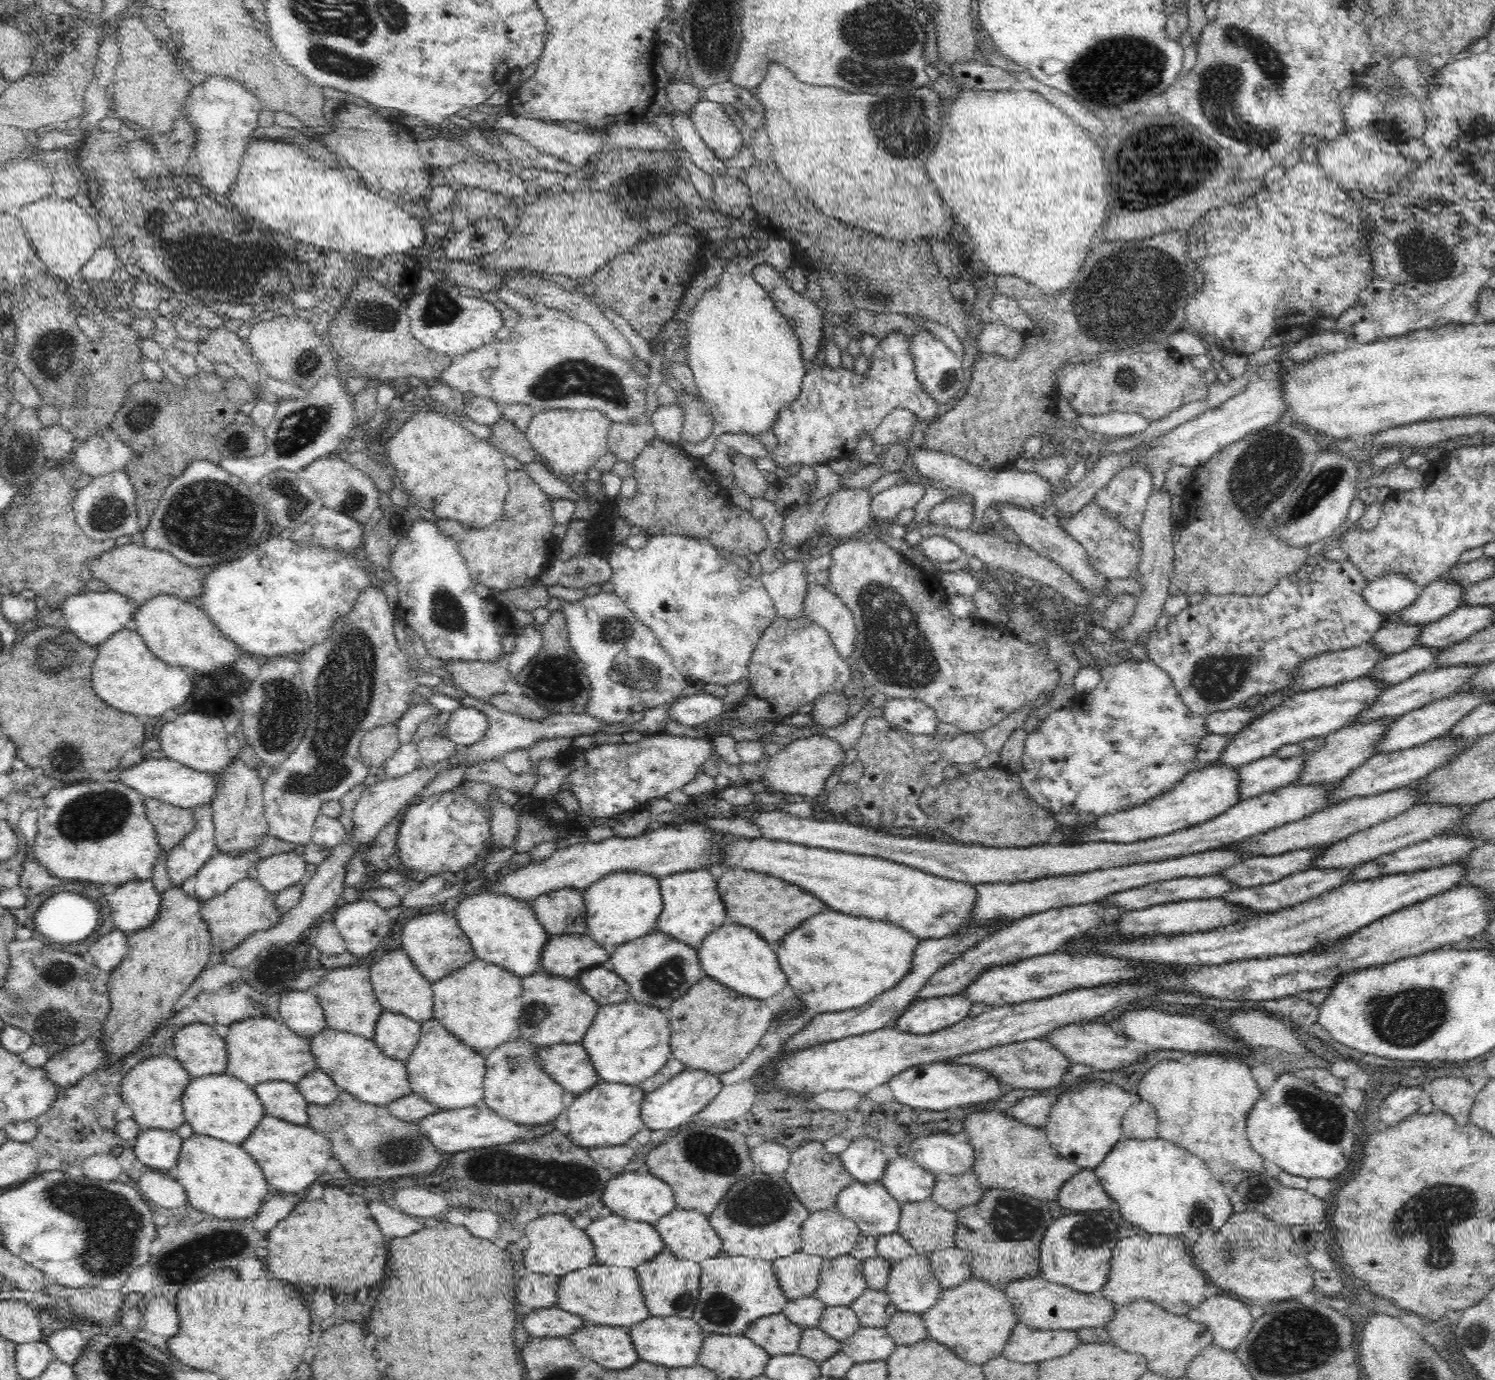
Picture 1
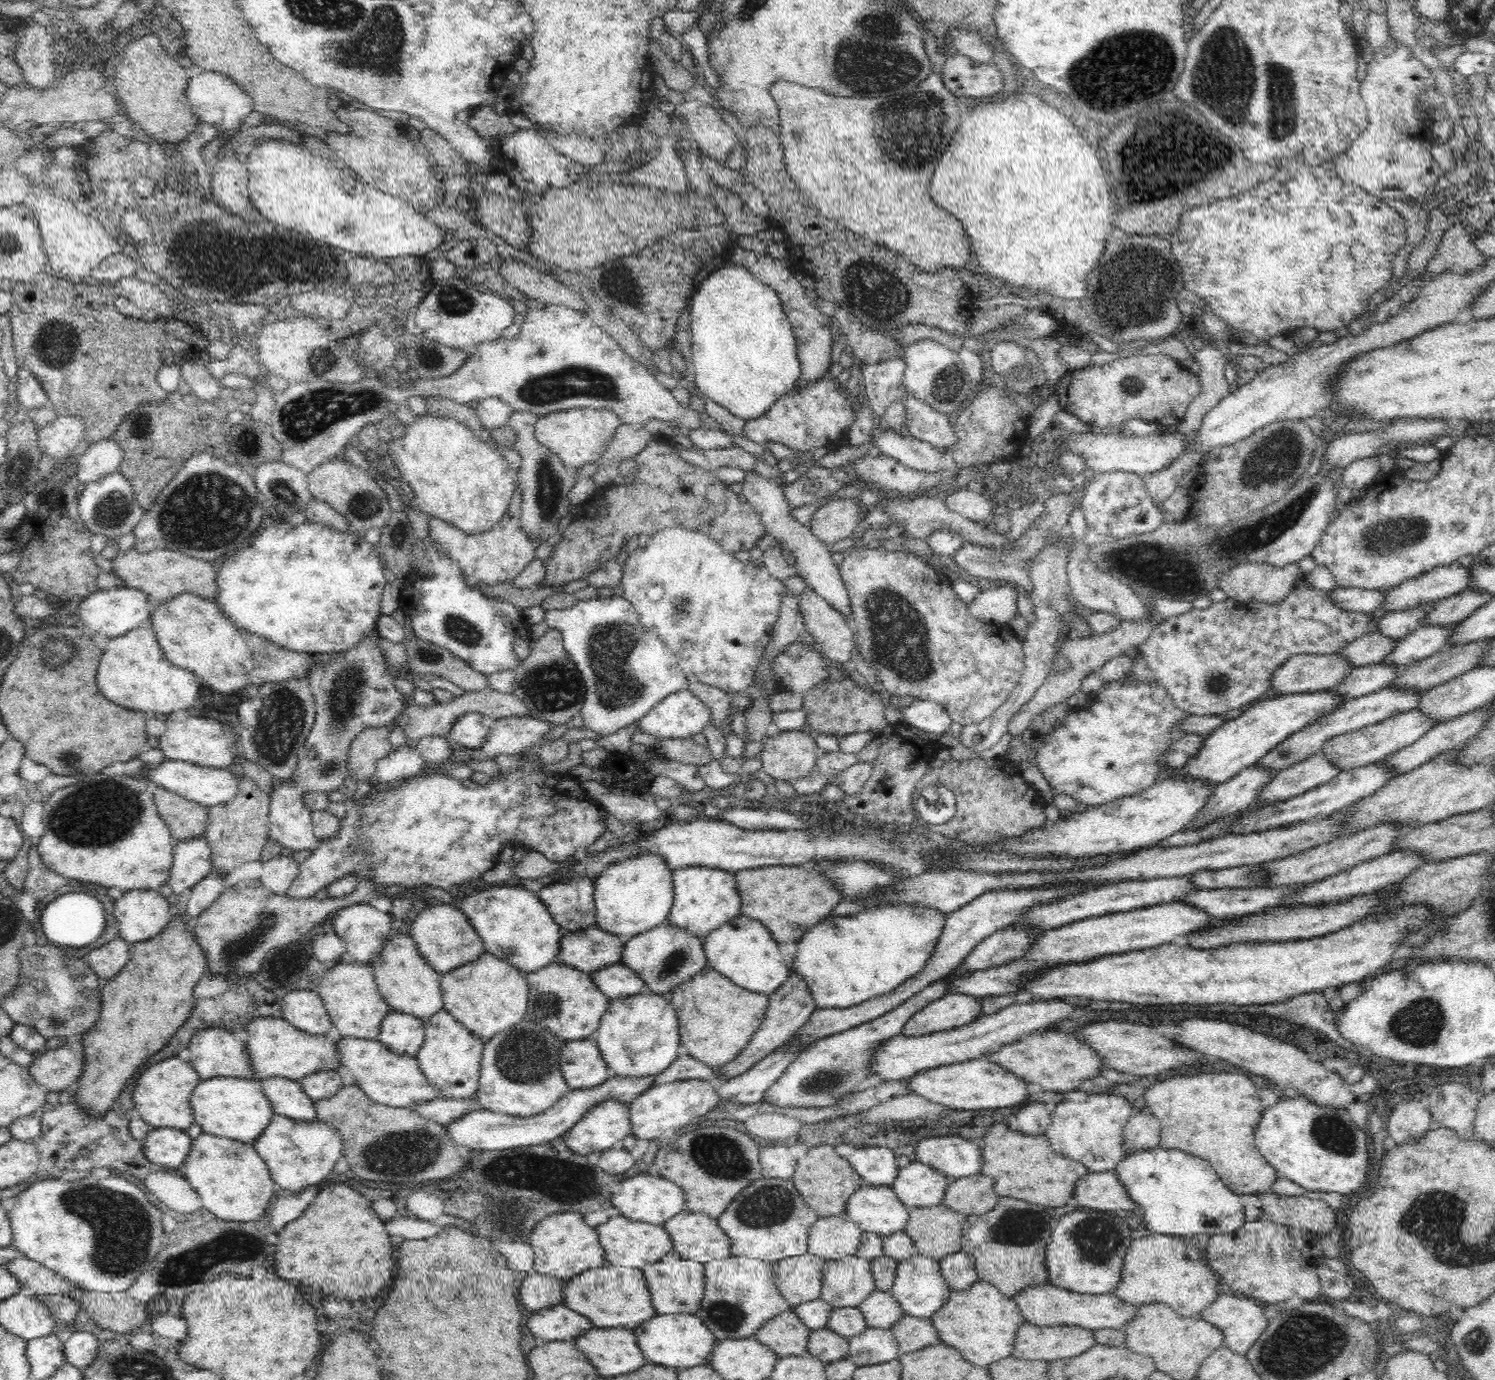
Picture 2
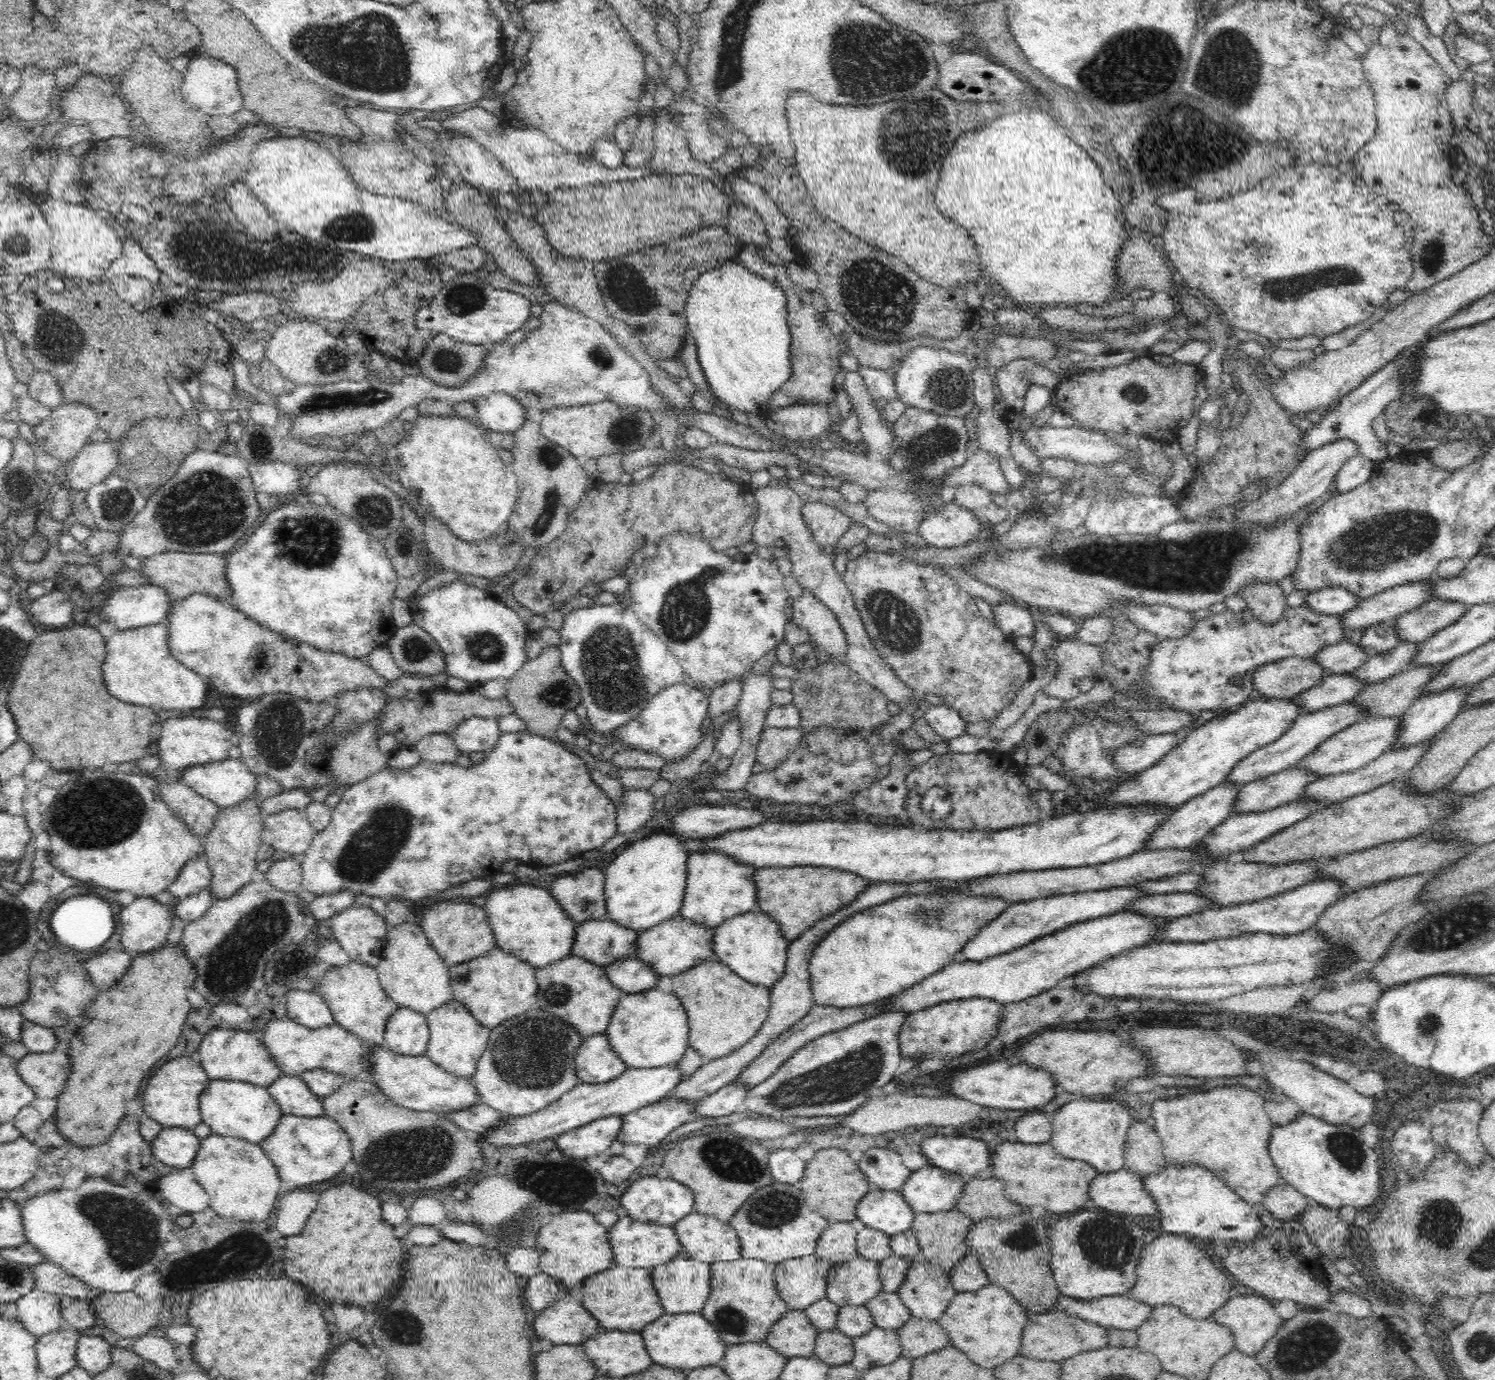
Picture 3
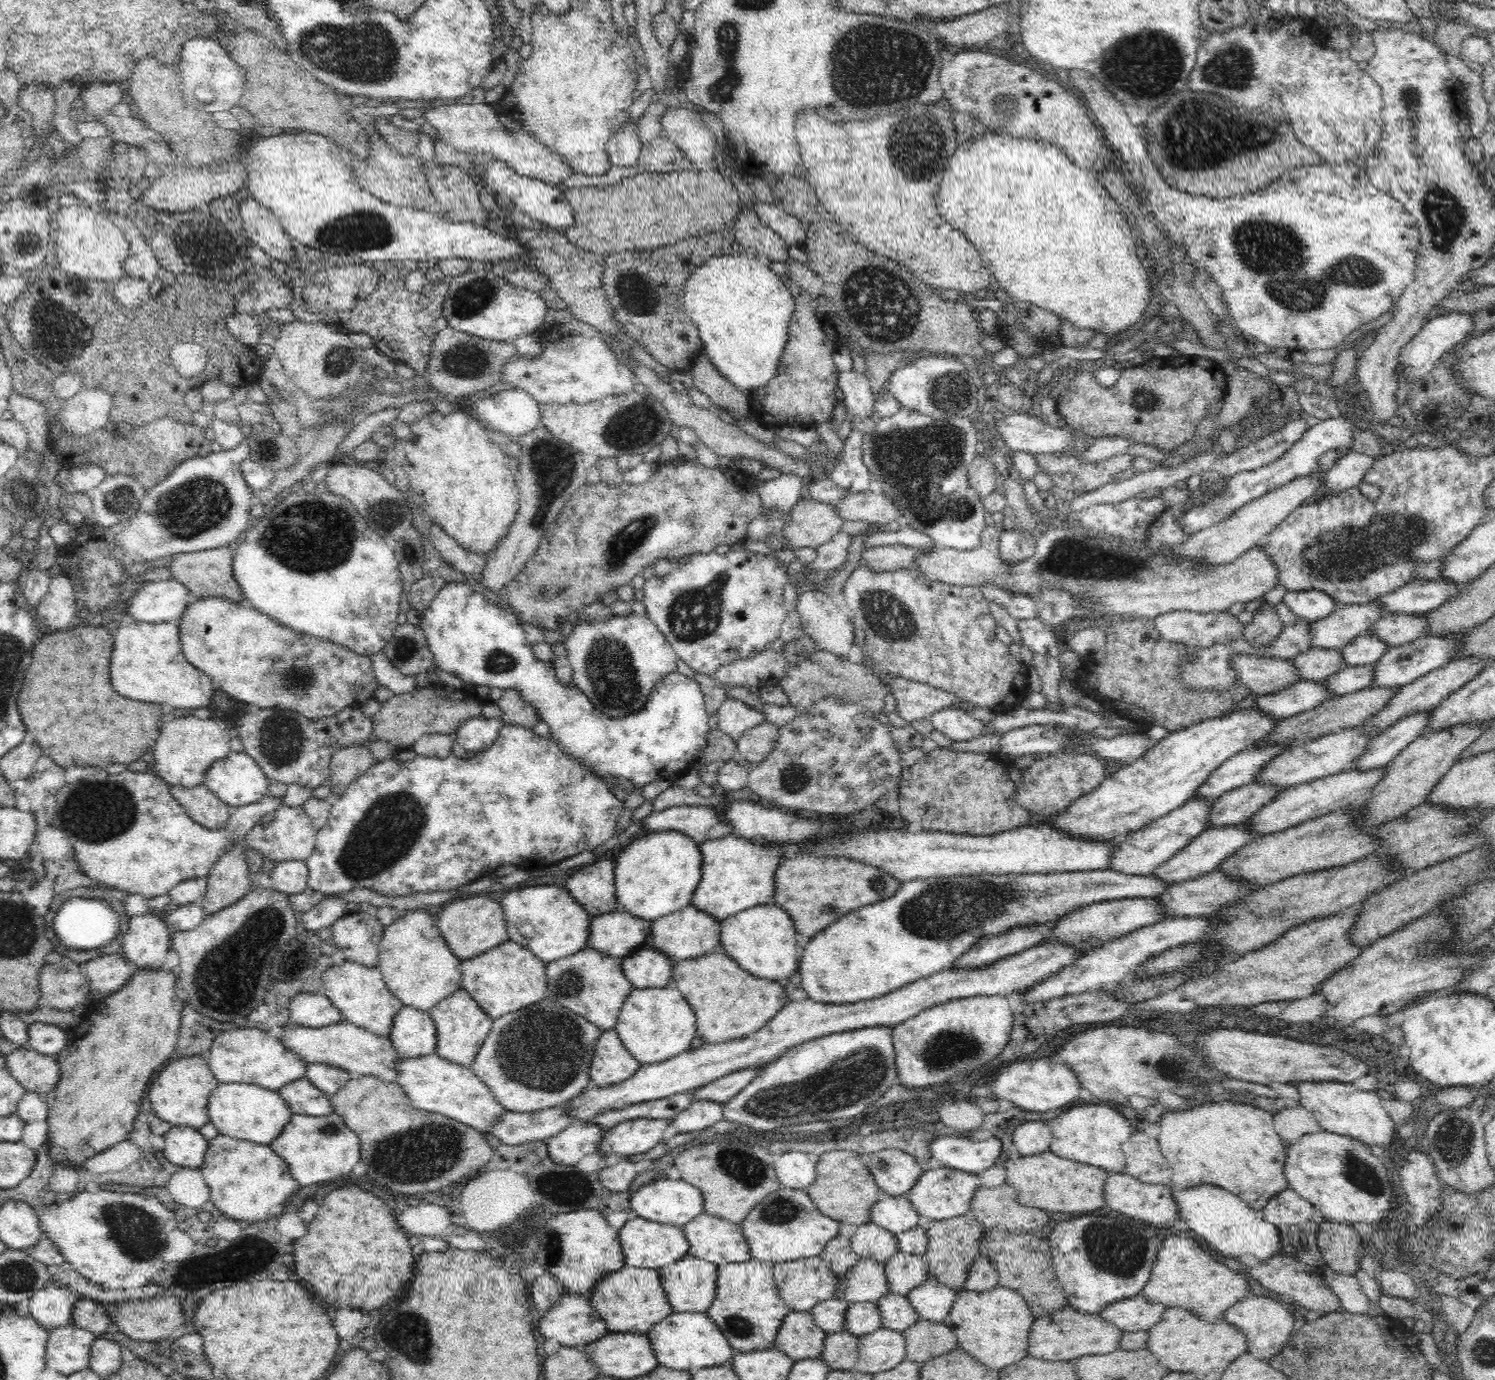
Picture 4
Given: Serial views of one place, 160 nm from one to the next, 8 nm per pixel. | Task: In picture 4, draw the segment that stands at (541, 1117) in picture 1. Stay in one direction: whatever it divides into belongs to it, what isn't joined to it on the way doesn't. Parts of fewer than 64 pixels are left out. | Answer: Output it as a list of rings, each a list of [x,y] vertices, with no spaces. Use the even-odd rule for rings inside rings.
[[[547,996],[538,1003],[508,1012],[493,1021],[493,1026],[470,1067],[506,1111],[537,1112],[553,1108],[565,1104],[593,1084],[589,1068],[592,1064],[593,1048],[601,1032],[602,1030],[589,1020]]]

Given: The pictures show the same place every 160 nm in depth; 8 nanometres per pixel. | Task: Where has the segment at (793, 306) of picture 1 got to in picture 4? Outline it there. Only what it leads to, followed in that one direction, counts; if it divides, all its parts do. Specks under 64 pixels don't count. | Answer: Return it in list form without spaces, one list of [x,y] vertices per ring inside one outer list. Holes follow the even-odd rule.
[[[786,275],[779,276],[790,294],[794,296],[795,309],[790,319],[788,342],[780,358],[778,374],[762,388],[752,390],[752,414],[764,422],[795,421],[816,425],[830,421],[832,410],[837,404],[836,385],[839,370],[833,361],[836,350],[836,334],[830,328],[826,313],[818,312],[817,298]]]

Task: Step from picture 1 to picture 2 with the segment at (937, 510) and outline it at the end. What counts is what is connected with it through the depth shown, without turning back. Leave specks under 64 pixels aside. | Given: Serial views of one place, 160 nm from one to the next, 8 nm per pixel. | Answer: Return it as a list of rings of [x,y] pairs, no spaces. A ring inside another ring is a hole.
[[[972,485],[958,488],[945,499],[946,506],[958,514],[964,515],[968,520],[982,523],[984,519],[996,509],[996,502],[983,495],[980,487]]]

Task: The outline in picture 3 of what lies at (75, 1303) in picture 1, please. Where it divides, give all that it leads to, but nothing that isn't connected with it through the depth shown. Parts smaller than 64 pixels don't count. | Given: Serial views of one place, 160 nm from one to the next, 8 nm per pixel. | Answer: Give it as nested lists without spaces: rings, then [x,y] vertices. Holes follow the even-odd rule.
[[[134,1291],[109,1293],[104,1292],[90,1300],[91,1307],[98,1317],[104,1320],[104,1326],[112,1330],[115,1334],[124,1338],[137,1337],[146,1334],[150,1328],[158,1327],[160,1322],[160,1302],[148,1304],[144,1299],[134,1293]]]

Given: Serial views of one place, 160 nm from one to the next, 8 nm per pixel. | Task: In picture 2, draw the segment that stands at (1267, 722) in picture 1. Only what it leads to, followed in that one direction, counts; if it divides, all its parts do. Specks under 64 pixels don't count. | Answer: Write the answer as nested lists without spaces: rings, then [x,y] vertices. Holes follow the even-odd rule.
[[[1335,690],[1282,695],[1273,700],[1262,700],[1238,717],[1224,722],[1212,734],[1206,735],[1202,750],[1188,762],[1189,764],[1184,769],[1170,771],[1167,775],[1176,780],[1204,780],[1214,786],[1226,782],[1244,768],[1257,764],[1258,760],[1262,760],[1278,744],[1282,744],[1296,732],[1304,730],[1308,724],[1314,724],[1320,718],[1340,709],[1344,702],[1346,701]]]

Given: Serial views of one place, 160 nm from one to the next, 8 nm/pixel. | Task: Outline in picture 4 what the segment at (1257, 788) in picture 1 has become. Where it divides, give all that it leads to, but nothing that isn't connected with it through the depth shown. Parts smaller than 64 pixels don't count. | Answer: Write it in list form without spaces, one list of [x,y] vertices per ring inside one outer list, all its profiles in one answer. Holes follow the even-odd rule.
[[[1192,798],[1166,816],[1161,816],[1140,830],[1131,832],[1117,840],[1110,868],[1124,874],[1147,875],[1154,873],[1163,862],[1170,860],[1182,848],[1188,846],[1192,839],[1200,836],[1200,833],[1207,829],[1206,824],[1210,818],[1208,812],[1213,803],[1208,802],[1206,798],[1204,800]]]

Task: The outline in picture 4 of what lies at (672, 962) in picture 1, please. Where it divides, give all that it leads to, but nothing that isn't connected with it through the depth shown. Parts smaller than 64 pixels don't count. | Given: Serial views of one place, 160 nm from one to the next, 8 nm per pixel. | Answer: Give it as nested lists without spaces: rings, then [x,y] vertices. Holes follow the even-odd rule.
[[[690,904],[680,911],[654,919],[647,946],[663,952],[668,958],[676,962],[688,960],[688,958],[698,958],[698,956],[714,952],[714,948],[720,944],[720,935],[721,921]]]

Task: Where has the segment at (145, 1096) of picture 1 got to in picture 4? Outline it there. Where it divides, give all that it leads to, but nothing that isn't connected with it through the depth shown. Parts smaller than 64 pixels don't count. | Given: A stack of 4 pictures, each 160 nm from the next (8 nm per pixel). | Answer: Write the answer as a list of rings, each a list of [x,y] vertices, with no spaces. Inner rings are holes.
[[[194,1055],[182,1057],[172,1064],[168,1064],[160,1076],[150,1086],[150,1102],[156,1116],[172,1126],[185,1125],[200,1129],[209,1120],[208,1097],[219,1080],[212,1074],[207,1060]]]

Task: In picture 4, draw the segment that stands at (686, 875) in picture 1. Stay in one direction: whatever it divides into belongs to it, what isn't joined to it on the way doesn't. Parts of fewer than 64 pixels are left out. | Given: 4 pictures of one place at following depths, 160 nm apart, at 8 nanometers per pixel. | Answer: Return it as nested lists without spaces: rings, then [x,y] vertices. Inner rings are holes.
[[[732,834],[699,843],[699,849],[703,875],[691,900],[696,909],[723,921],[747,908],[771,902],[776,890],[773,874],[784,860],[777,848],[762,846]]]

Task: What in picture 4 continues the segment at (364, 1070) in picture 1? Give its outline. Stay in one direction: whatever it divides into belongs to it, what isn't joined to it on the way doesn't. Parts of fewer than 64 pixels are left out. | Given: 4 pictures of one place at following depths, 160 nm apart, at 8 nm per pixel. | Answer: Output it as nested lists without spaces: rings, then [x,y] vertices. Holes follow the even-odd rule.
[[[435,1052],[416,1058],[400,1058],[397,1062],[396,1072],[396,1082],[398,1086],[404,1089],[412,1107],[418,1110],[441,1114],[484,1133],[488,1133],[489,1129],[496,1124],[496,1120],[498,1120],[504,1112],[508,1112],[501,1104],[496,1102],[491,1090],[474,1074],[471,1067],[460,1066],[449,1060],[444,1060]]]

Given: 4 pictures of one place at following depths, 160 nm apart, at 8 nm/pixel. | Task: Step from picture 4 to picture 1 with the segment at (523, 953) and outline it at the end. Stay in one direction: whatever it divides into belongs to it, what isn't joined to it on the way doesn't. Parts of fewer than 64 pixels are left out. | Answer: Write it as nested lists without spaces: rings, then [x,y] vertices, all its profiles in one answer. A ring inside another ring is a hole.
[[[474,959],[470,964],[455,970],[450,976],[445,976],[431,984],[433,990],[433,1018],[456,1038],[463,1041],[476,1052],[487,1053],[508,1042],[510,1036],[516,1035],[519,1029],[519,1018],[523,1015],[523,986],[521,977],[509,970],[490,962]]]

